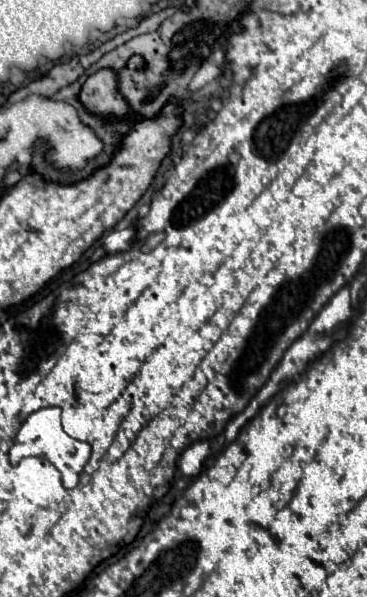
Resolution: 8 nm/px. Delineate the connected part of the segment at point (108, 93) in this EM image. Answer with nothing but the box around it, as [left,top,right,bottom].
[78,71,128,115]

